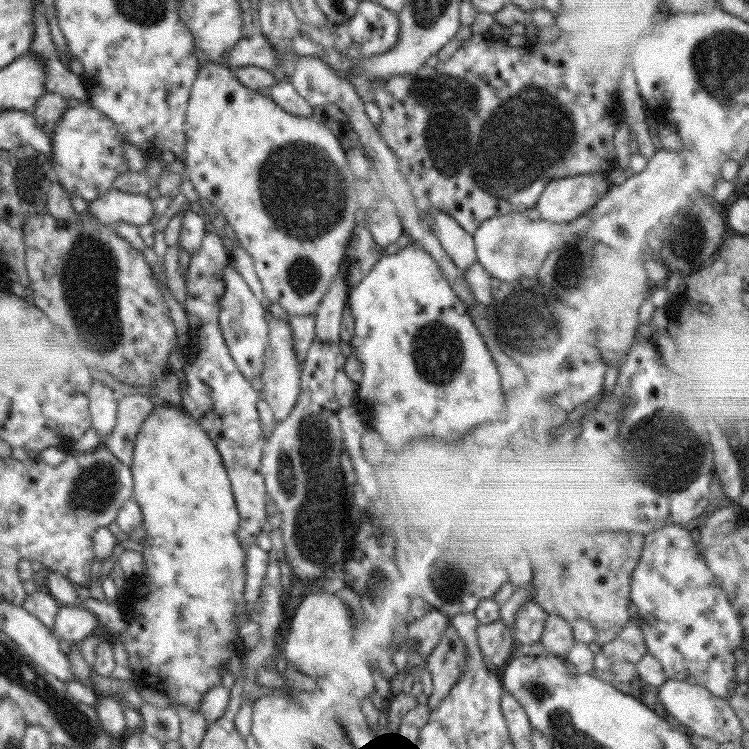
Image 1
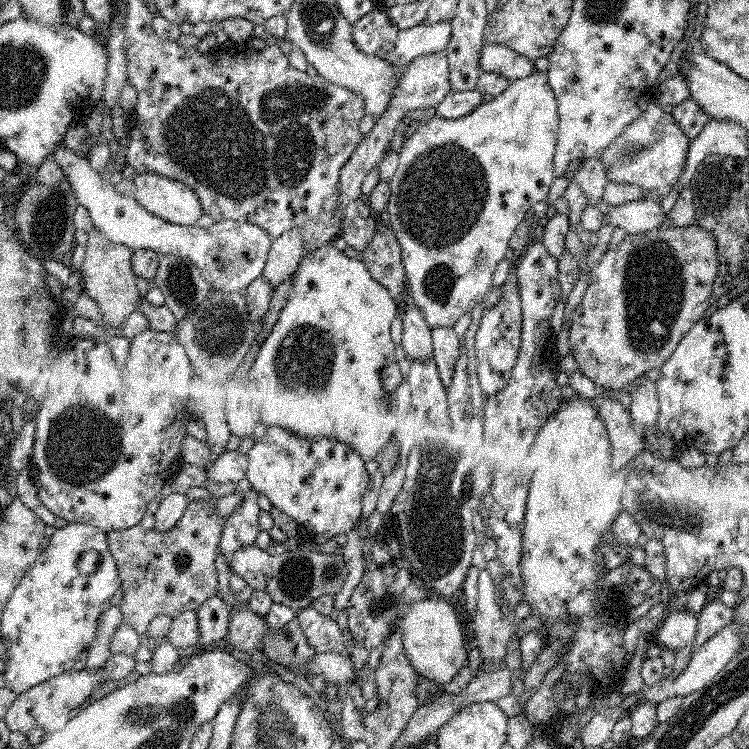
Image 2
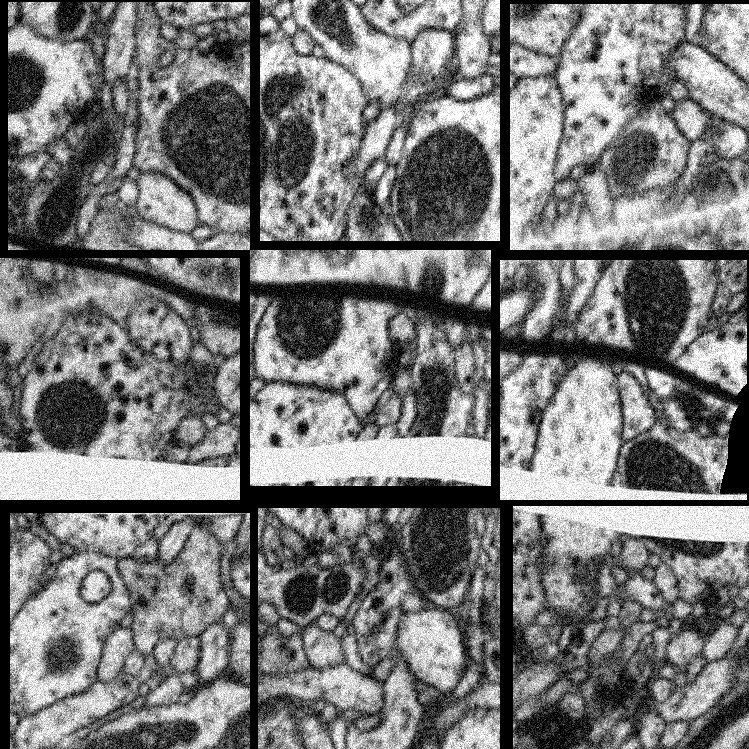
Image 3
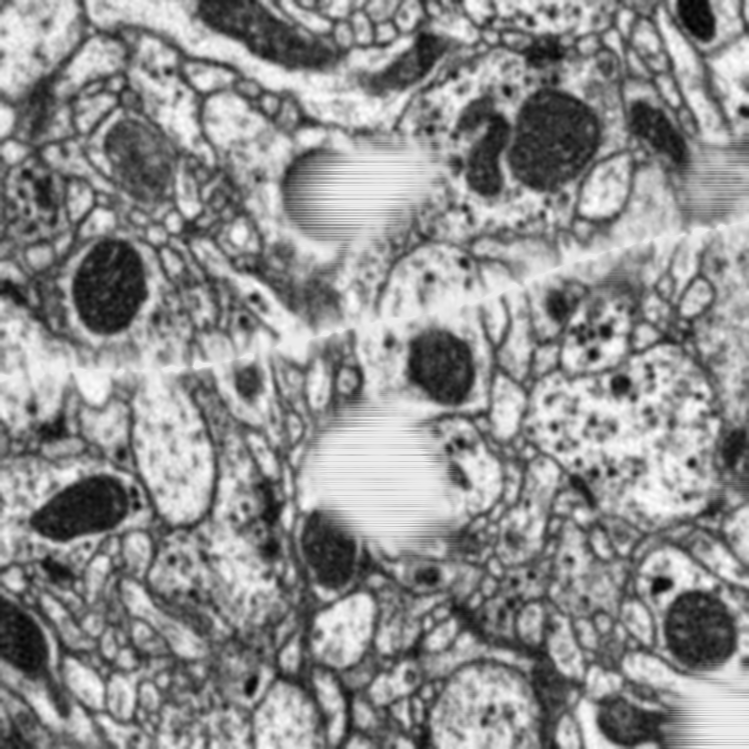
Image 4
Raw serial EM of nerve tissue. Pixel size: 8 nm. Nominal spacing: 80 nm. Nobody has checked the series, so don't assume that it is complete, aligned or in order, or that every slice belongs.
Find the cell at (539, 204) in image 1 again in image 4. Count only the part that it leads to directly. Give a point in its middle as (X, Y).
(602, 194)

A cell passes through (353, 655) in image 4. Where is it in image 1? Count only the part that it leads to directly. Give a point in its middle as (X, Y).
(320, 635)

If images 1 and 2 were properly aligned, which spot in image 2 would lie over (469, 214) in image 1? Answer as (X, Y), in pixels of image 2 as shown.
(277, 220)

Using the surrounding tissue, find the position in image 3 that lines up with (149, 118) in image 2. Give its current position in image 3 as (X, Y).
(155, 120)

